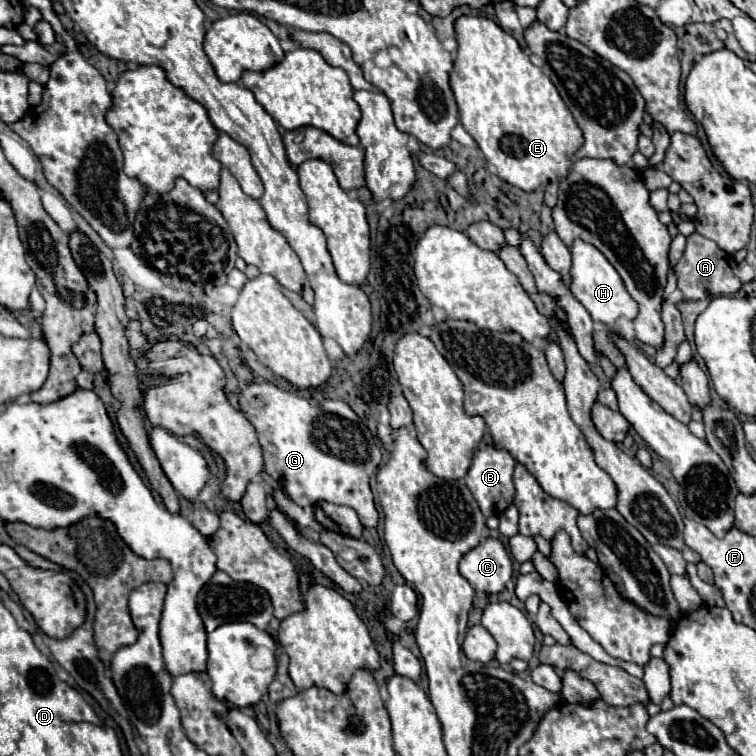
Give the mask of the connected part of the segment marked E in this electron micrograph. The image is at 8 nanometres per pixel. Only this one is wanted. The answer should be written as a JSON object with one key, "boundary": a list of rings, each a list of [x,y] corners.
{"boundary":[[[460,17],[456,21],[456,39],[458,53],[450,73],[450,85],[458,103],[460,123],[474,137],[488,163],[494,165],[496,175],[522,191],[536,191],[542,185],[566,179],[572,157],[582,145],[584,137],[554,83],[540,67],[532,65],[518,41],[488,17]]]}

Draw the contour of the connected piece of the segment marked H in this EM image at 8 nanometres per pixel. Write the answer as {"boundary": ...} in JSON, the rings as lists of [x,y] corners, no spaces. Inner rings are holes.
{"boundary":[[[576,239],[570,251],[572,251],[572,269],[570,269],[572,285],[570,285],[570,293],[586,307],[592,321],[600,321],[606,327],[612,327],[616,323],[616,319],[620,319],[620,317],[634,319],[638,315],[638,303],[630,297],[630,293],[624,287],[622,277],[610,265],[610,261],[594,245],[590,245],[582,239]]]}

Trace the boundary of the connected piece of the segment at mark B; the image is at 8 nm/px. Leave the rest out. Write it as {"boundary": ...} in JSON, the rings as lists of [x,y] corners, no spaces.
{"boundary":[[[480,445],[474,451],[472,465],[464,479],[466,479],[466,485],[470,487],[474,499],[478,501],[484,517],[500,515],[512,503],[512,499],[514,499],[514,481],[512,481],[514,465],[516,465],[514,457],[506,449],[498,449],[496,445]]]}

